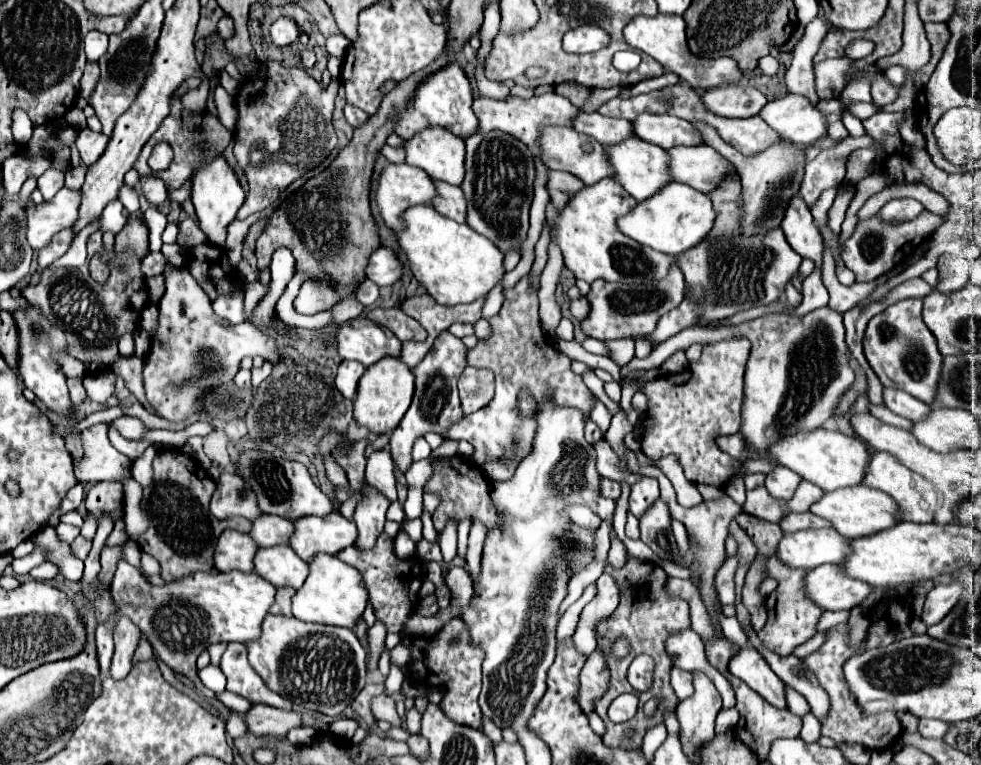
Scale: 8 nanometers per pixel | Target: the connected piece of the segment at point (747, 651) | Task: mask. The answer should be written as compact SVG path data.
M743 647L729 663L729 671L757 691L767 703L785 709L785 683L771 671L765 659L753 647Z

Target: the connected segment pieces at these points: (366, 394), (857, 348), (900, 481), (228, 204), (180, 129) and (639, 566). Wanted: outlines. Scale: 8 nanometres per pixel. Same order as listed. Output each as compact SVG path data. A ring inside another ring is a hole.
M381 359L375 365L367 367L365 375L359 381L359 393L355 395L353 417L361 427L367 427L375 435L389 435L399 421L403 419L405 411L411 405L413 397L413 373L401 359Z
M887 297L883 301L873 301L865 307L853 307L849 309L843 319L845 319L845 329L847 329L847 345L849 345L849 351L851 355L859 361L859 365L863 367L865 375L867 375L867 383L869 383L869 389L875 389L875 383L881 383L875 375L875 371L869 367L865 355L863 355L863 333L865 333L865 327L869 323L869 319L877 313L881 313L883 309L887 307Z
M885 451L873 455L863 483L867 487L875 487L875 489L881 489L887 495L891 495L899 503L901 521L931 523L933 515L935 515L935 509L939 507L939 493L937 493L937 489L925 477L921 477L919 473L913 473L897 457L893 457L891 453L885 453Z
M219 155L209 163L203 163L193 173L193 189L191 189L191 201L197 211L197 221L201 231L207 235L207 239L215 245L225 245L227 227L235 219L239 205L245 201L245 193L237 181L237 175L227 165L227 161Z
M175 97L173 103L171 103L171 113L163 119L163 123L159 125L159 129L157 129L157 131L151 135L151 139L143 145L141 155L137 157L137 161L135 161L133 167L137 169L137 173L139 173L141 177L143 177L143 175L151 175L151 177L163 179L165 185L167 185L167 189L179 189L179 187L185 183L185 179L191 177L193 169L207 157L207 153L209 153L209 159L213 159L219 151L223 151L223 149L229 145L231 137L233 137L233 133L227 131L227 129L219 123L219 119L213 117L209 111L189 113L189 111L183 109L179 97ZM161 141L165 141L165 143L171 145L175 157L173 157L173 163L169 165L169 169L155 173L155 171L149 169L147 159L149 159L151 151L153 151L153 145L155 145L155 143L161 143Z
M629 555L629 561L627 561L627 565L625 565L623 569L613 569L611 565L607 565L605 571L619 583L619 587L621 587L621 603L619 603L619 607L615 609L613 615L609 615L607 619L603 619L603 621L597 625L597 643L601 645L601 649L603 649L605 655L607 655L607 661L609 661L609 667L611 667L611 685L609 685L609 691L597 701L597 709L595 709L595 711L597 711L597 715L599 715L599 717L605 721L605 725L607 725L607 733L605 733L605 737L603 737L603 743L605 743L607 747L619 747L619 745L621 745L621 739L619 739L619 737L623 735L623 731L633 729L637 741L631 743L631 745L633 745L631 749L639 749L641 743L643 743L645 731L647 731L651 725L663 723L663 713L661 713L661 711L675 711L675 707L677 707L677 703L679 703L679 699L677 699L677 695L675 695L675 691L673 691L673 687L671 687L671 683L669 683L669 671L671 671L671 665L673 665L673 663L671 663L671 657L669 657L667 651L665 651L665 641L667 641L667 637L669 637L671 633L675 633L675 631L679 631L679 629L691 627L689 605L687 605L683 599L671 599L671 597L667 597L667 593L665 593L665 583L667 583L669 577L667 577L667 573L665 573L659 565L645 563L645 561L639 561L639 559L635 559L635 557ZM619 637L627 639L629 645L631 645L631 651L629 651L629 655L627 655L625 659L615 659L615 655L611 653L613 641L619 639ZM641 653L651 655L653 661L655 661L655 681L653 681L653 687L651 687L649 691L645 691L645 693L637 693L637 697L639 697L639 711L637 711L637 715L635 715L631 721L627 721L627 723L613 723L613 721L609 721L609 717L607 717L607 709L609 709L611 701L613 701L615 697L619 697L621 693L635 693L635 689L633 689L633 687L629 685L629 681L627 681L627 667L629 667L629 663L631 663L637 655L641 655ZM655 695L663 699L663 705L659 707L659 711L657 711L657 715L655 715L653 719L647 719L647 717L643 715L643 705L645 705L645 701L647 701L649 697L655 697Z

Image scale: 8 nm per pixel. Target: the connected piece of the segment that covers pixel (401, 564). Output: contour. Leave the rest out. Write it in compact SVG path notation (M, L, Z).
M381 533L375 547L371 547L371 549L357 549L357 547L343 549L339 553L339 559L349 563L351 567L359 569L359 573L363 575L367 589L369 589L373 609L375 609L375 617L385 625L385 629L403 633L407 619L415 611L415 605L419 599L419 589L423 585L419 563L413 559L401 561L395 555L395 539L389 537L387 533Z

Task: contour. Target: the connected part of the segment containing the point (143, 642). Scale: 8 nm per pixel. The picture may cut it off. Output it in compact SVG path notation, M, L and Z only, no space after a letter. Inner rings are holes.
M141 634L140 643L133 655L132 665L135 666L135 663L141 662L141 659L147 659L153 655L153 647L149 645L149 641Z

